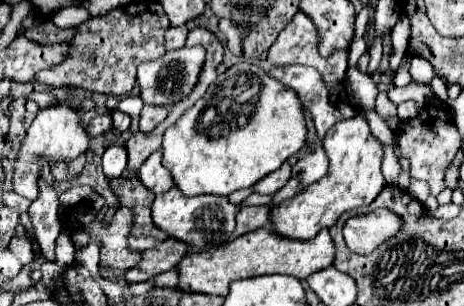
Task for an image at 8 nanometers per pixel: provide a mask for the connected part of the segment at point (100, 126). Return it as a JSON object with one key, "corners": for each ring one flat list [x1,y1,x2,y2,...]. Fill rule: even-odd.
{"corners":[[96,115,96,117,88,123,86,133,88,133,88,137,96,137,96,135,102,135,102,133,106,133,106,131,110,131,110,129,112,129,112,119,110,119,108,115]]}

